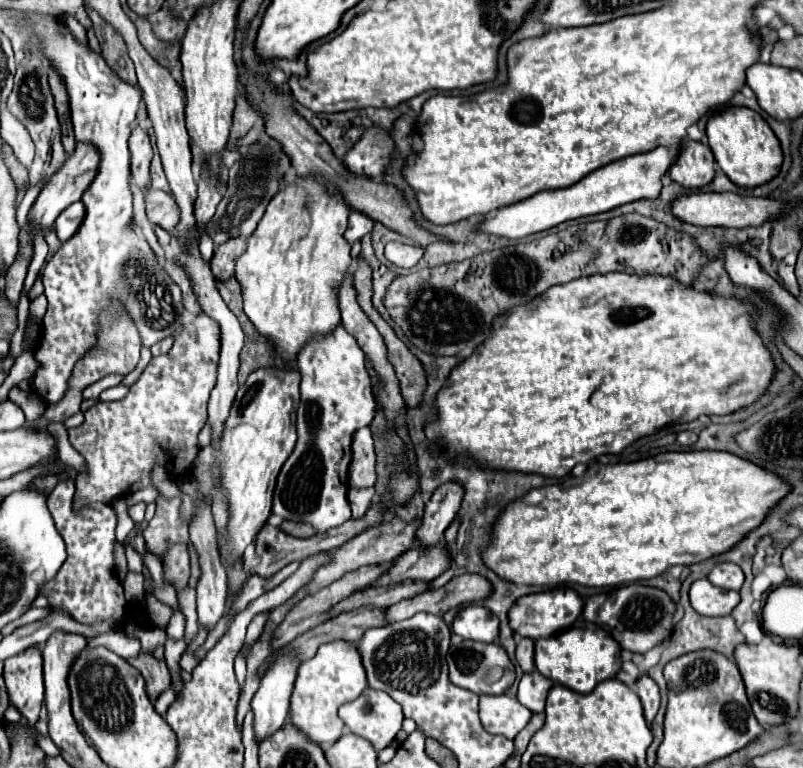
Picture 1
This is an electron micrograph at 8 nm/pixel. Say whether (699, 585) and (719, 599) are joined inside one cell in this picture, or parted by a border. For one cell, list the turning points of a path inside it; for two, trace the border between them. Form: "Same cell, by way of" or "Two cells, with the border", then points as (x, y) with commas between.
Same cell, by way of (709, 591)

